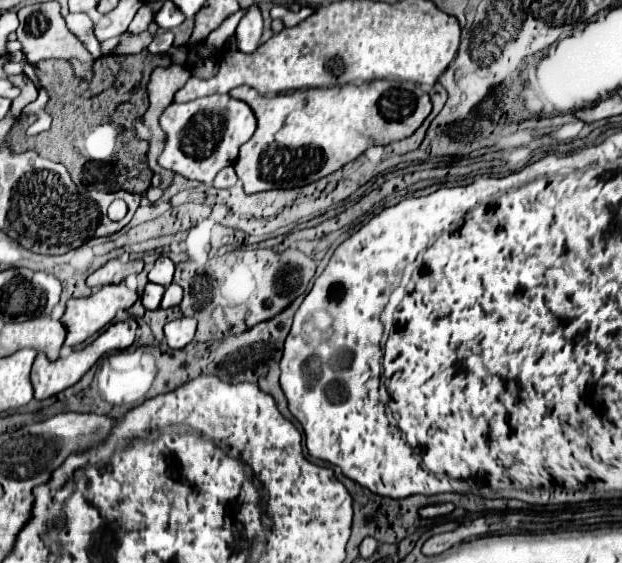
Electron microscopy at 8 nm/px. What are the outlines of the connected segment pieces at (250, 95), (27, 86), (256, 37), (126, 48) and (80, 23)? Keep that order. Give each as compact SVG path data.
M375 80L371 84L359 86L347 84L341 88L297 90L291 94L277 96L261 96L257 90L241 86L233 88L233 92L229 94L237 100L247 102L257 118L257 130L253 138L241 146L235 164L235 172L243 182L247 194L259 194L279 188L301 188L311 182L317 182L343 168L347 162L353 162L371 146L387 146L391 142L411 136L431 112L429 94L423 92L417 84L403 80Z
M9 76L9 80L11 80L15 86L21 88L21 96L19 96L17 100L13 100L13 106L11 106L11 114L13 114L13 116L19 116L21 110L23 110L29 102L33 102L33 100L37 98L37 88L35 88L35 84L33 84L27 76Z
M251 6L247 16L239 22L235 32L235 42L239 52L255 52L261 46L261 34L263 34L263 20L257 6Z
M125 32L117 46L117 54L137 54L139 50L147 48L151 40L153 40L153 36L149 32L143 32L139 36L131 36L129 32Z
M69 13L65 17L67 28L85 44L85 48L91 52L93 58L101 58L103 50L101 50L101 42L97 40L95 32L93 32L93 20L84 13Z

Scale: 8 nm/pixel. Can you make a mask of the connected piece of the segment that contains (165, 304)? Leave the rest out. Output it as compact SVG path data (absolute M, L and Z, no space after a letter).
M169 284L165 294L163 294L163 300L161 300L161 308L173 308L173 306L179 306L181 304L181 298L183 298L183 290L179 288L179 284Z

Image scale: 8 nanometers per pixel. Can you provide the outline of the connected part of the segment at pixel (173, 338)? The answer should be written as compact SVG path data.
M177 318L165 324L165 338L169 348L185 348L193 338L197 330L197 320L193 318Z

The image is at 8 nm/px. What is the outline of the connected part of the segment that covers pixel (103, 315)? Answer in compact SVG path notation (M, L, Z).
M123 282L121 284L109 284L109 286L103 286L99 292L91 294L89 298L71 298L67 302L67 310L61 318L61 324L65 326L67 330L67 340L65 344L67 346L77 346L77 344L83 344L87 338L91 338L95 332L103 330L107 324L111 324L111 320L115 318L117 310L129 310L135 302L137 302L137 292L135 290L129 290Z

